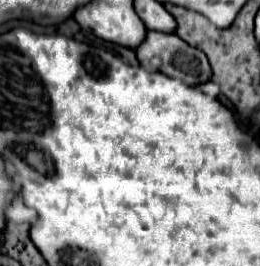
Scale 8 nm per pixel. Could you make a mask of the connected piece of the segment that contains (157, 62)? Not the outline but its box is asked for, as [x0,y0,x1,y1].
[136,31,212,85]

